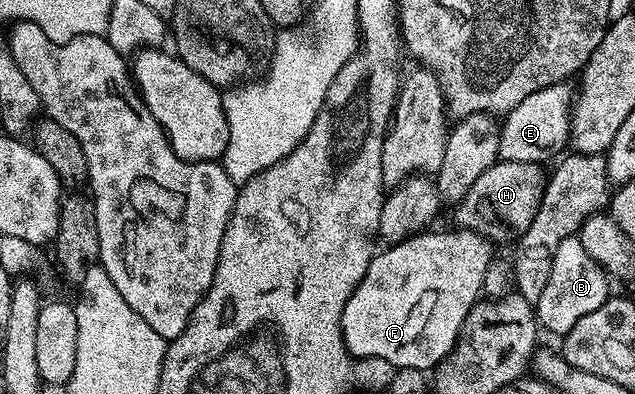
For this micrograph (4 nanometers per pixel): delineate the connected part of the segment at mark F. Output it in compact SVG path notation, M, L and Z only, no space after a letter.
M425 230L401 244L377 251L362 282L350 294L343 310L343 340L354 358L382 358L394 368L435 369L452 352L470 310L481 299L486 270L494 263L493 245L476 232Z

